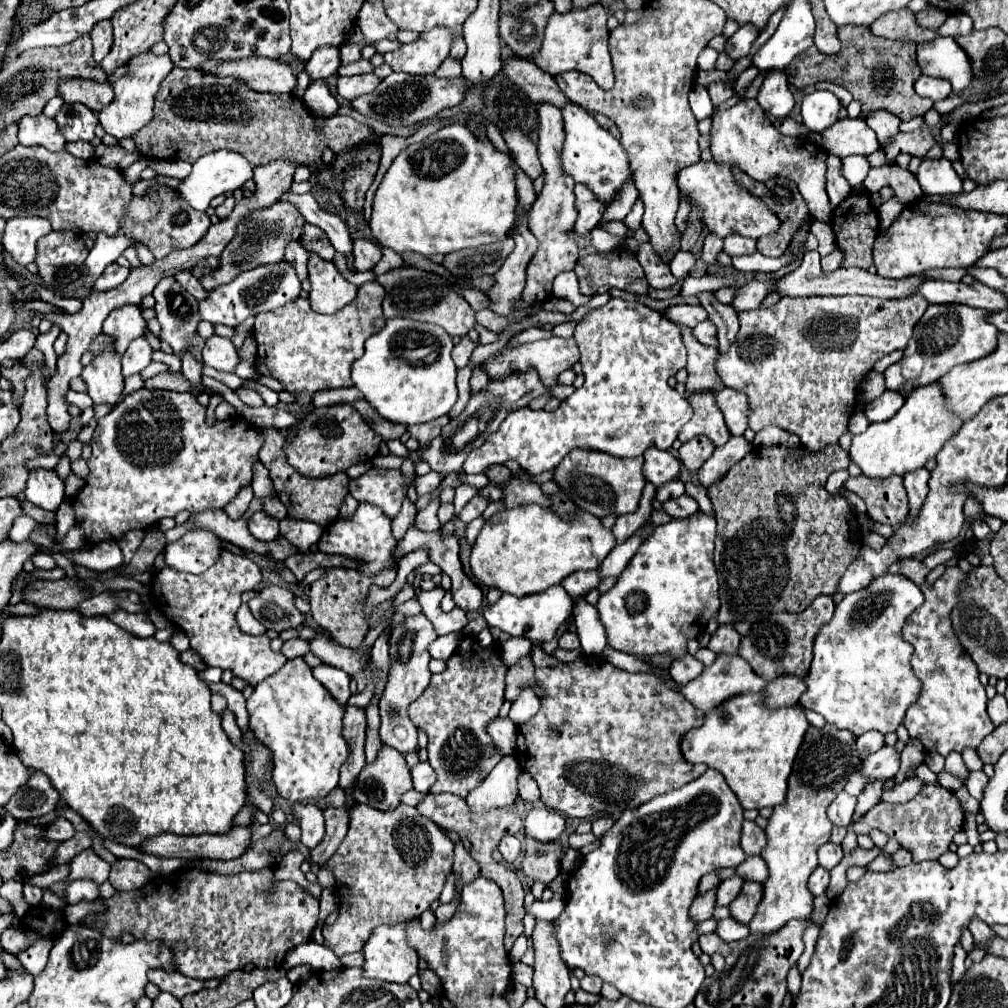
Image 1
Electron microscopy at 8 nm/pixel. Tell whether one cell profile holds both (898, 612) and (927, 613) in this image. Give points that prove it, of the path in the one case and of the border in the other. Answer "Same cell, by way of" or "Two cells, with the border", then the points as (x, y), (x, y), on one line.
Two cells, with the border (913, 653), (913, 646), (909, 645), (909, 642), (905, 641), (903, 637), (903, 629), (912, 612), (924, 603), (924, 595), (918, 585)

